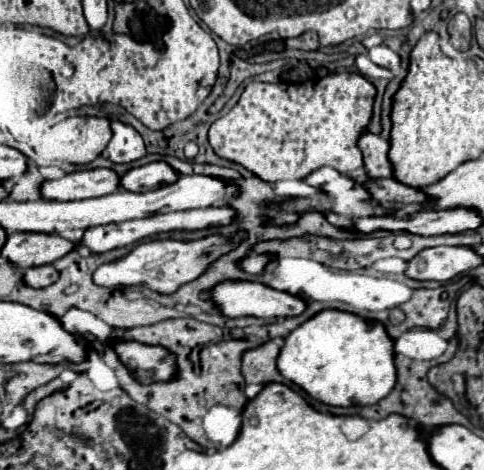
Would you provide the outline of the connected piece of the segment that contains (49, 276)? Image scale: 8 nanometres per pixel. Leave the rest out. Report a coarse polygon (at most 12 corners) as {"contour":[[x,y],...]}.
{"contour":[[53,264],[27,268],[25,284],[51,286],[59,272]]}

